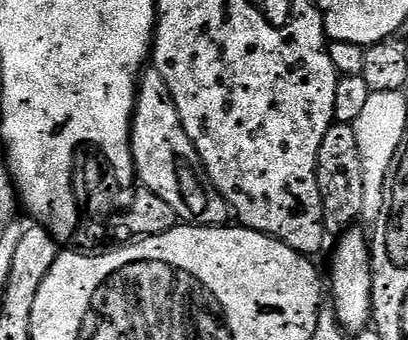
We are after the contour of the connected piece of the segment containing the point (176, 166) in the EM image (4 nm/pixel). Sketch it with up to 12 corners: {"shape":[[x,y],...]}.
{"shape":[[144,69],[131,119],[142,189],[193,226],[228,204],[203,169],[161,72]]}

